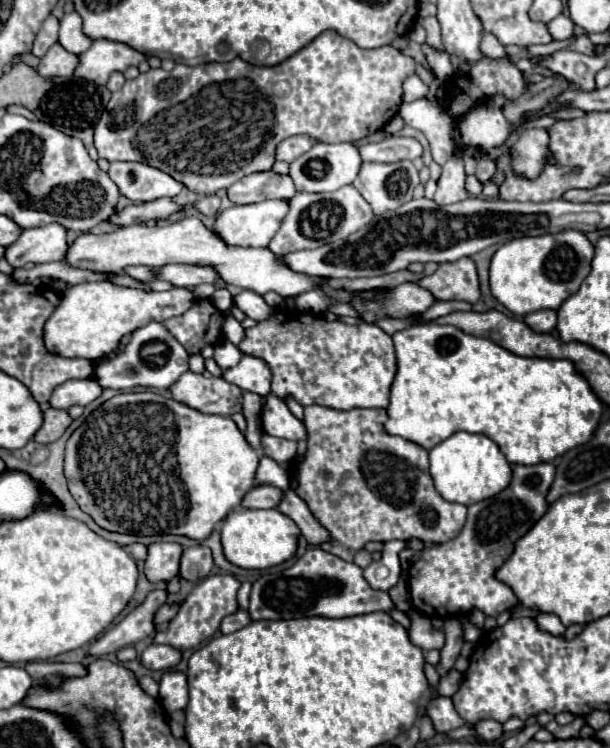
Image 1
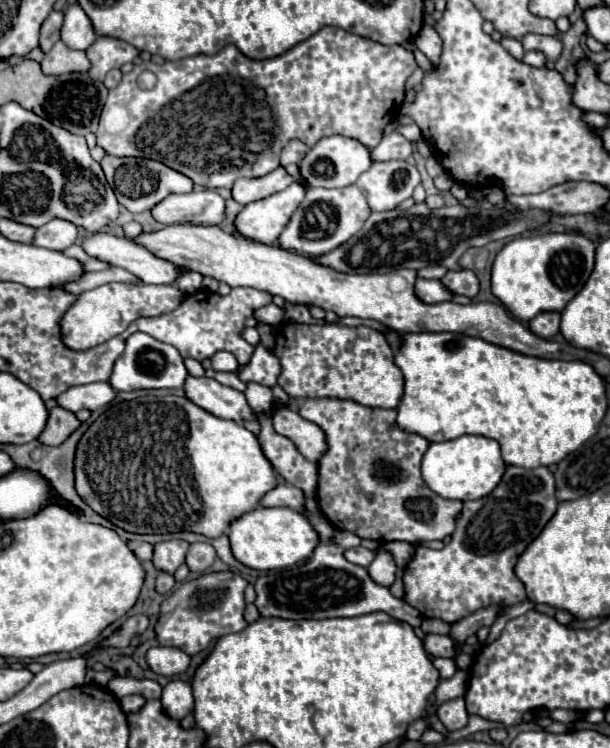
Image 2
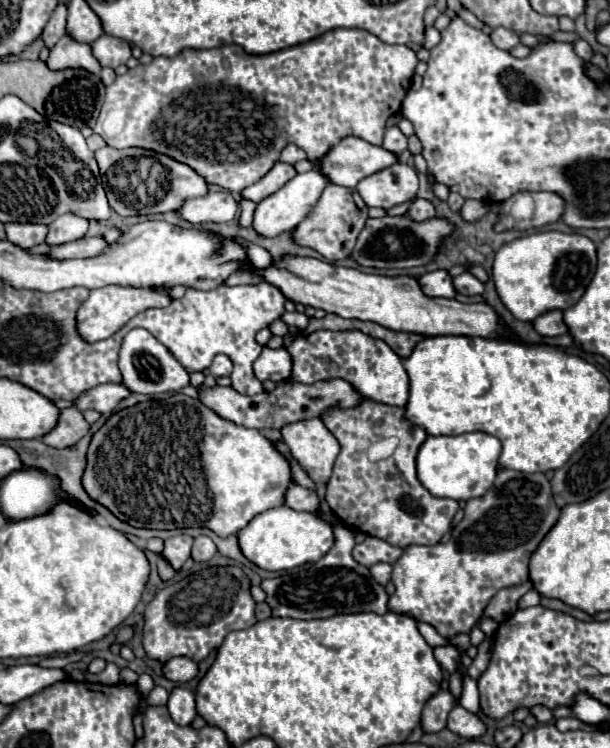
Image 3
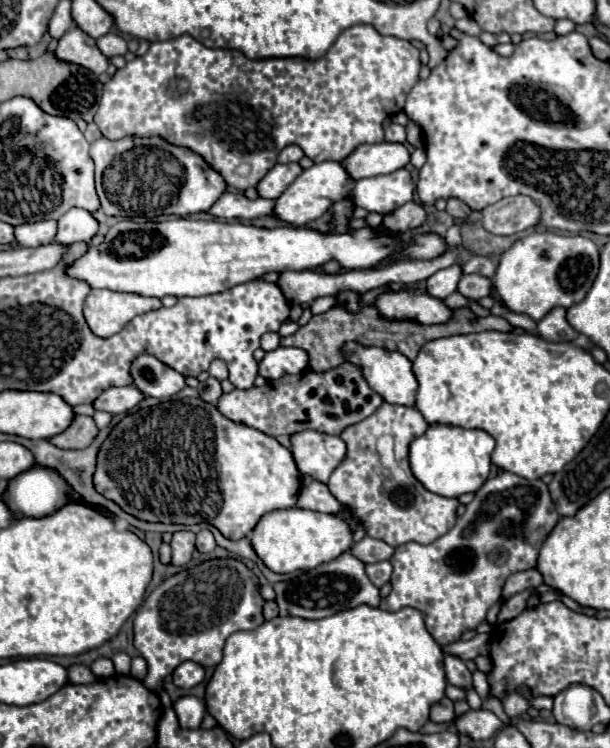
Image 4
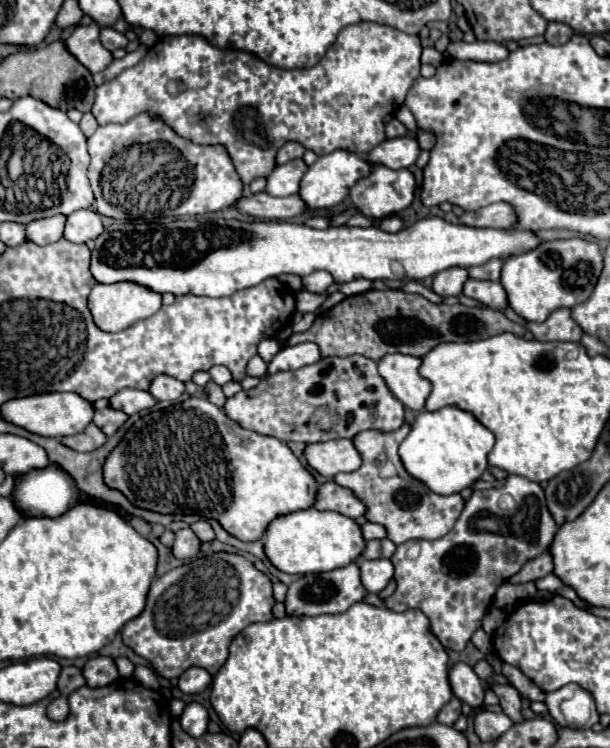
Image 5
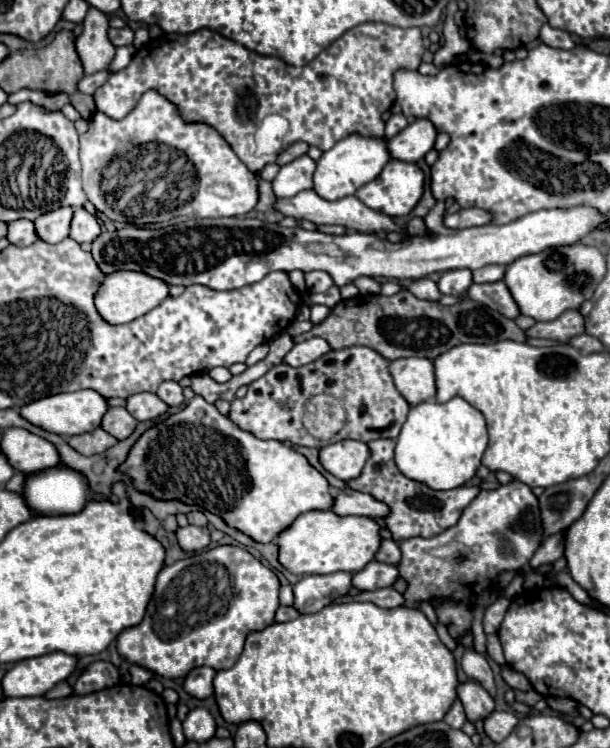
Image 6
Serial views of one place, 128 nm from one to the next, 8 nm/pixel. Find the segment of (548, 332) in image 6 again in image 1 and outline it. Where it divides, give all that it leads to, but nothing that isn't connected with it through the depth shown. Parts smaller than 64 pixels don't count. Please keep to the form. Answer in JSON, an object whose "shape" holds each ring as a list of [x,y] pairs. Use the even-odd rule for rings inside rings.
{"shape":[[[538,310],[524,316],[524,322],[534,332],[552,332],[556,328],[556,312],[554,310]]]}

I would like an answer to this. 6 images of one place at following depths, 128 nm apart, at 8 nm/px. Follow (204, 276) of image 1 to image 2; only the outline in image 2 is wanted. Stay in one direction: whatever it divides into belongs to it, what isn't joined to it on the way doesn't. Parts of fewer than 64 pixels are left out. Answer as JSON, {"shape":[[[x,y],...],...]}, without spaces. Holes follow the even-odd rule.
{"shape":[[[96,232],[84,238],[82,250],[96,260],[108,262],[110,266],[126,268],[146,284],[172,284],[178,278],[178,272],[170,262],[156,258],[144,246],[128,238]]]}

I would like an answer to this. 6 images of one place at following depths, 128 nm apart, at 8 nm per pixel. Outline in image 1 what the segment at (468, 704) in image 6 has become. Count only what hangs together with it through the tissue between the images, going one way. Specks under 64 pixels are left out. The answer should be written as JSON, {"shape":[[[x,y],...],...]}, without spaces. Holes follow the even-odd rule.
{"shape":[[[410,610],[410,616],[412,616],[410,640],[422,650],[440,650],[444,646],[444,632],[434,628],[430,624],[430,618],[416,610]]]}

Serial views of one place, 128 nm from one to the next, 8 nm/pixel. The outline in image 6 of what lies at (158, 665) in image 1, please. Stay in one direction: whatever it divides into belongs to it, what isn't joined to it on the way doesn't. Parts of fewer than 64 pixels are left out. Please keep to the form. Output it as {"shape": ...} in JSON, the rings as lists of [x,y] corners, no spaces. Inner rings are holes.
{"shape":[[[200,666],[200,668],[194,668],[188,676],[186,676],[186,682],[184,682],[184,690],[194,696],[194,698],[208,698],[214,694],[214,686],[212,686],[212,680],[216,676],[216,670],[214,668],[208,668],[208,666]]]}

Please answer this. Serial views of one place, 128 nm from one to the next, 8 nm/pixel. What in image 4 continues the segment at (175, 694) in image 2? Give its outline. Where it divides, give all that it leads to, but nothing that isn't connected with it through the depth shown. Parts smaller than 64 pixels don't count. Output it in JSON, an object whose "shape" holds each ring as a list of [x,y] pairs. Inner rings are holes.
{"shape":[[[182,696],[176,704],[174,710],[178,714],[180,726],[182,728],[200,728],[202,718],[206,714],[206,706],[202,700],[194,698],[194,696]]]}

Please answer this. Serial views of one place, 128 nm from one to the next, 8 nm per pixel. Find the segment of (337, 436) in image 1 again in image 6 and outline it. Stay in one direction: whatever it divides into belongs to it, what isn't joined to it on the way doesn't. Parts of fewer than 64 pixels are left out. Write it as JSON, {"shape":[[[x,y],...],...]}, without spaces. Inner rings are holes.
{"shape":[[[372,440],[368,442],[372,456],[366,462],[362,474],[348,482],[352,490],[372,494],[376,500],[382,500],[390,506],[390,514],[386,516],[386,526],[392,532],[392,538],[396,542],[406,538],[430,538],[442,534],[446,528],[454,526],[464,508],[478,496],[480,486],[458,486],[452,490],[432,490],[426,484],[420,484],[416,480],[406,478],[398,472],[394,464],[394,440]]]}

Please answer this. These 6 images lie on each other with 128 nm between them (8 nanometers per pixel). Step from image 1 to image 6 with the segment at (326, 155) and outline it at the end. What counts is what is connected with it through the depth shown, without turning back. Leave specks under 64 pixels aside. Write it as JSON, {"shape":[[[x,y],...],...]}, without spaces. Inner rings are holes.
{"shape":[[[416,118],[404,128],[404,132],[398,132],[394,138],[388,140],[390,154],[392,158],[404,162],[418,162],[434,148],[436,134],[438,130],[428,118]]]}

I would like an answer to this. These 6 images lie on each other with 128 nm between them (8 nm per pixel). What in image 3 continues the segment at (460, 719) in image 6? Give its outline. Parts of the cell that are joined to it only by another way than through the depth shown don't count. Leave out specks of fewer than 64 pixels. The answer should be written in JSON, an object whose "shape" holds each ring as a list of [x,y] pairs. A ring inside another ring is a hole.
{"shape":[[[440,690],[436,696],[432,696],[422,712],[424,732],[440,732],[442,728],[446,728],[448,712],[452,710],[452,706],[454,706],[454,702],[452,702],[450,692]]]}

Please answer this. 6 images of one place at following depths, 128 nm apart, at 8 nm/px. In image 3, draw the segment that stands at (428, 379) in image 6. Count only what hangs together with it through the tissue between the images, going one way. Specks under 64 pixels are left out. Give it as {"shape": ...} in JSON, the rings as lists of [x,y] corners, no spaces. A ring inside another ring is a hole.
{"shape":[[[318,330],[308,338],[300,336],[290,346],[288,352],[292,354],[292,382],[312,384],[316,380],[330,380],[330,378],[344,378],[348,380],[364,398],[392,404],[392,406],[406,406],[408,402],[408,374],[404,370],[402,358],[388,348],[382,340],[370,338],[358,330],[346,332],[330,332]]]}

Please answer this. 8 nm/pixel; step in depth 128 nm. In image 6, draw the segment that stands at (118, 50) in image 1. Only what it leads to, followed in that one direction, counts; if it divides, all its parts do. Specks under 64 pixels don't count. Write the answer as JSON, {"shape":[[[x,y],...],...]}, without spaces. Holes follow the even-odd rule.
{"shape":[[[126,26],[126,28],[120,28],[120,30],[110,28],[110,30],[108,30],[108,38],[110,38],[110,42],[112,42],[114,46],[126,46],[126,44],[132,44],[134,32],[132,32],[128,26]]]}

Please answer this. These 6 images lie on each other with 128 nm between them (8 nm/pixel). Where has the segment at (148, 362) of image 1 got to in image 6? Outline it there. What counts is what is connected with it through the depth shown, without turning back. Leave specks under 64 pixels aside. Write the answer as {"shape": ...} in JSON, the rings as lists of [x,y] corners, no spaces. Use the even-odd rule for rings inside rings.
{"shape":[[[162,382],[158,386],[158,392],[156,392],[168,406],[180,406],[184,402],[184,396],[182,396],[182,388],[178,382]]]}

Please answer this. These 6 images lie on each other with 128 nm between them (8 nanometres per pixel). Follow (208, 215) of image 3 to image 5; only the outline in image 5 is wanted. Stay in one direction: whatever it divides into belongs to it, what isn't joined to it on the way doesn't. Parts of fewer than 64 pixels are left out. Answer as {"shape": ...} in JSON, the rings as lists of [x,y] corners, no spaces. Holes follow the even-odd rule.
{"shape":[[[258,192],[252,198],[242,198],[236,208],[244,214],[258,216],[264,220],[290,220],[302,214],[310,214],[312,210],[300,200],[298,194],[286,196],[286,198],[276,198],[270,196],[268,192]]]}

